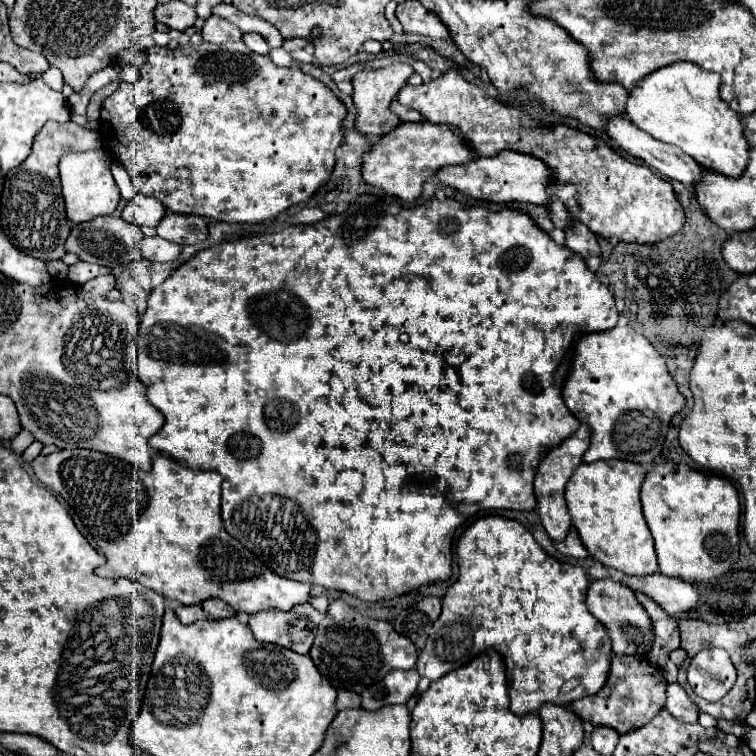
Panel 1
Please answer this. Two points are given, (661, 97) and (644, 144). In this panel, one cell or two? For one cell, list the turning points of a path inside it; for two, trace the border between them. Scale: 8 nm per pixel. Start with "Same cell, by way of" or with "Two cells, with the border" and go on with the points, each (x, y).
Two cells, with the border (625, 116), (636, 127), (643, 129), (654, 139), (679, 147), (684, 153), (695, 159), (696, 163), (703, 167), (703, 170)

